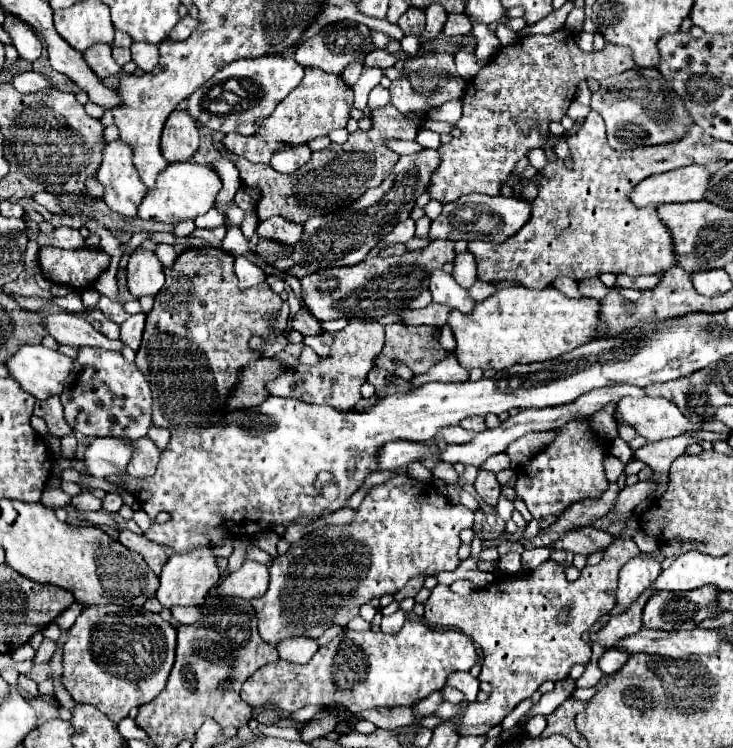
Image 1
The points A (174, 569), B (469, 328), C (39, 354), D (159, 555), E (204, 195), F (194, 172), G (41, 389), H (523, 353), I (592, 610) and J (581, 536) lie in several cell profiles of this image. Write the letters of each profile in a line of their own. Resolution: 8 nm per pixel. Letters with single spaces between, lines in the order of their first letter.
A
B H
C G
D
E F
I
J

